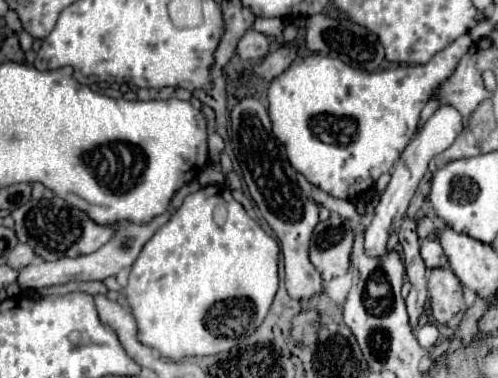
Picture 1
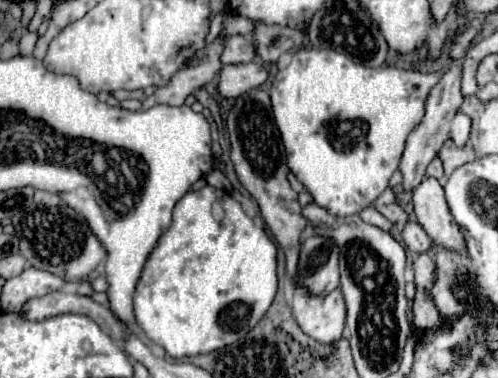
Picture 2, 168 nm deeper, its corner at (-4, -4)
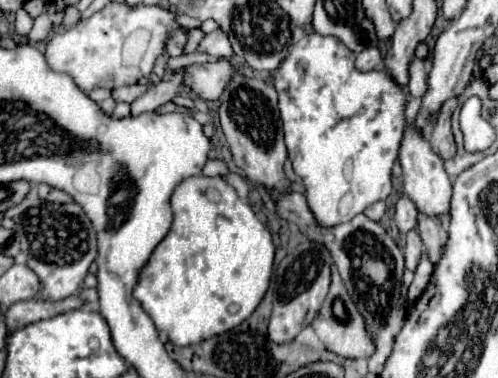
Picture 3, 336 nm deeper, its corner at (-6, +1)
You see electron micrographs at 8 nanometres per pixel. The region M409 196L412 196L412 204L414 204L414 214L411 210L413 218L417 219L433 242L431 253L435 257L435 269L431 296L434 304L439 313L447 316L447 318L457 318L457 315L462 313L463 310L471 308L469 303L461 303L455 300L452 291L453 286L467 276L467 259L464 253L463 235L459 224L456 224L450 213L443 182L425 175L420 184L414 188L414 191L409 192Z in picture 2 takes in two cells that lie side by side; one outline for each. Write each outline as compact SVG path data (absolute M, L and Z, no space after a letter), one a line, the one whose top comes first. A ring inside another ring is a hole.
M425 175L409 196L412 196L414 204L414 214L412 210L411 214L424 228L433 245L463 253L463 235L450 213L443 182Z
M432 245L431 253L435 257L435 269L431 296L439 313L447 318L457 318L469 303L455 300L452 288L467 276L465 253L454 252L442 246Z

